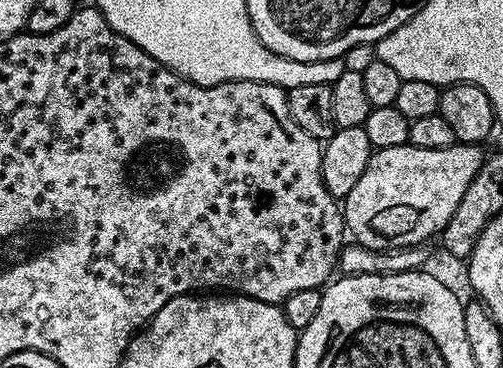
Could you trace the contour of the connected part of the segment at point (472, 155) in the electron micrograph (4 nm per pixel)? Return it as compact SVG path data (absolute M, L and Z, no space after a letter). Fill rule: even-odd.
M460 142L447 146L447 150L419 150L411 143L376 149L367 162L367 170L363 170L363 178L343 198L348 235L376 252L415 248L432 236L434 239L455 214L455 206L467 194L471 178L479 174L486 157L481 150L481 144Z

